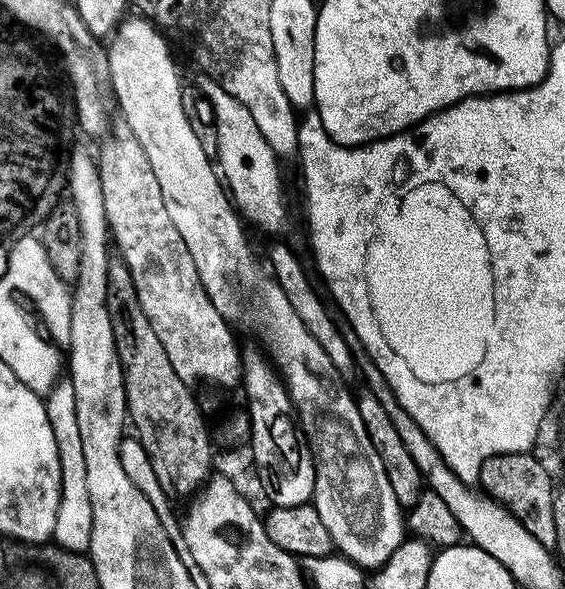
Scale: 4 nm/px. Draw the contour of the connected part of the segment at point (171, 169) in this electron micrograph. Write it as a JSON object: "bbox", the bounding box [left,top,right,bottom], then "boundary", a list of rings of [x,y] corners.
{"bbox":[107,18,407,569],"boundary":[[[122,18],[107,43],[109,79],[113,82],[117,103],[125,114],[122,115],[123,122],[133,130],[139,145],[143,145],[143,153],[147,153],[147,161],[151,161],[151,169],[155,169],[155,178],[163,193],[163,205],[167,205],[167,217],[171,217],[171,225],[179,229],[179,237],[187,241],[187,249],[195,261],[195,269],[199,269],[199,279],[203,281],[212,304],[234,328],[246,327],[254,331],[269,346],[271,362],[289,390],[299,430],[313,455],[315,485],[311,502],[323,525],[327,525],[327,533],[331,533],[334,548],[362,569],[382,567],[391,553],[395,553],[395,549],[405,542],[407,523],[403,518],[403,508],[395,501],[391,481],[387,481],[387,469],[383,469],[383,461],[379,461],[379,453],[375,453],[375,445],[371,445],[371,437],[367,437],[354,392],[345,388],[348,387],[346,380],[342,379],[335,365],[331,365],[331,357],[323,353],[323,345],[319,345],[303,321],[299,321],[299,313],[291,309],[287,293],[283,293],[276,279],[267,273],[264,266],[261,268],[257,264],[249,248],[249,239],[241,228],[242,220],[230,196],[223,190],[214,160],[203,149],[203,145],[199,145],[199,137],[195,137],[187,121],[187,113],[183,113],[183,80],[177,76],[173,55],[165,44],[166,36],[148,19],[136,18]]]}

